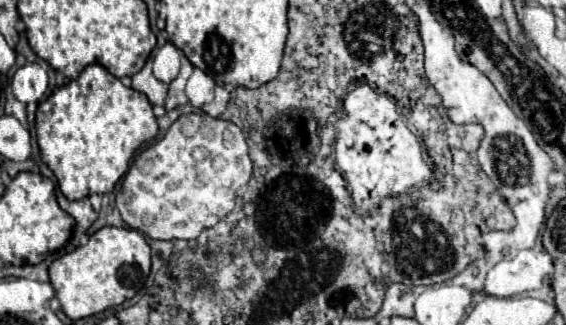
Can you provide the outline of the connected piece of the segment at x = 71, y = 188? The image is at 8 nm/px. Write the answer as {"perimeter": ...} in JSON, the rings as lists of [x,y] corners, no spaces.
{"perimeter":[[[89,64],[79,78],[55,90],[37,108],[37,142],[43,162],[59,180],[69,200],[113,192],[139,146],[157,136],[157,118],[147,96],[127,88],[99,64]]]}

